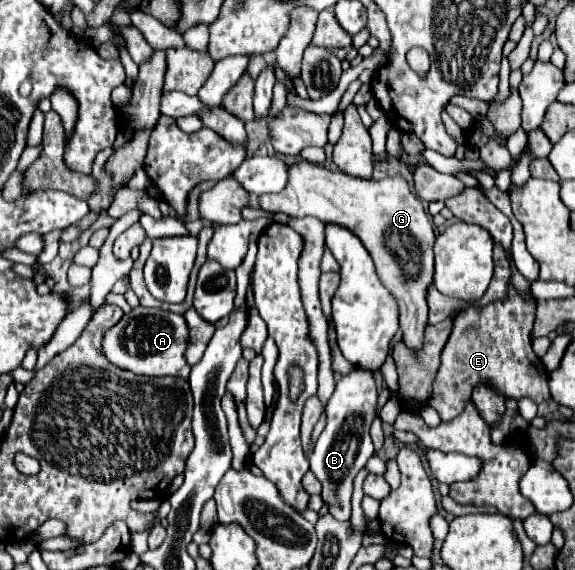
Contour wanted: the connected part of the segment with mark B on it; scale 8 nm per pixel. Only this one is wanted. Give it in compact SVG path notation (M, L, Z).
M355 369L353 373L341 377L337 381L335 393L327 403L327 425L317 439L313 453L309 455L311 471L323 483L323 503L329 505L329 513L339 521L349 521L353 479L375 451L369 435L369 425L377 415L375 411L377 387L373 381L373 373L367 369Z

